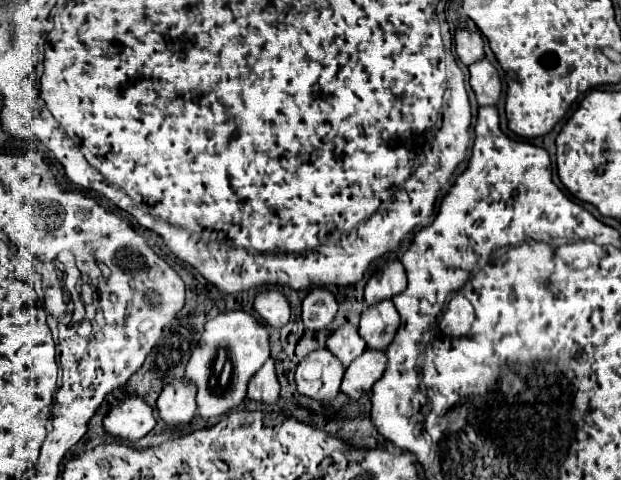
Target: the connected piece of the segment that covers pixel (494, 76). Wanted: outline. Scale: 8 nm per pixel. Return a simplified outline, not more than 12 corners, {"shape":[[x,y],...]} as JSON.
{"shape":[[487,59],[473,63],[469,83],[479,107],[497,105],[501,79]]}

